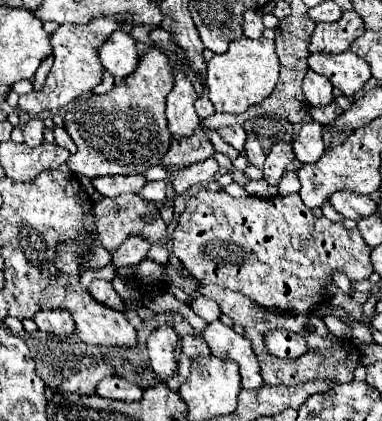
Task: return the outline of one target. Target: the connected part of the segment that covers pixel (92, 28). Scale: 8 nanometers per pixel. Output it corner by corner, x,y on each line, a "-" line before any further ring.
92,19
92,23
86,23
86,25
72,25
72,23
60,25
58,31
50,35
54,65
40,91
32,91
20,97
20,111
32,113
32,115
38,115
44,111
58,111
60,107
70,103
74,97
80,97
82,93
92,91
92,87
100,83
104,73
104,67
96,59
96,51
108,39
108,35
116,31
118,21
120,19

